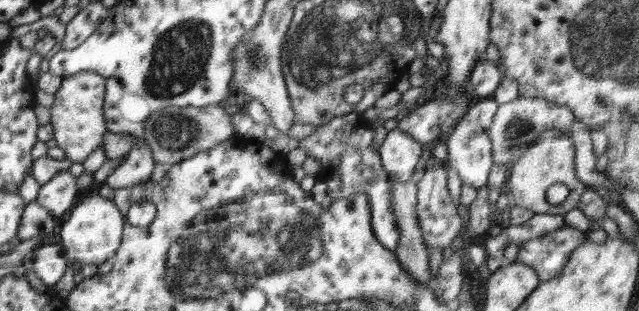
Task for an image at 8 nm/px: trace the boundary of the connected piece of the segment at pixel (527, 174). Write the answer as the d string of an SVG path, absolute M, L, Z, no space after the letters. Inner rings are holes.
M571 128L543 131L530 147L513 163L507 171L506 192L512 203L532 210L536 214L565 215L576 209L580 197L588 189L575 174L575 147L571 138ZM554 184L568 185L570 195L560 205L550 205L546 201L547 189Z

